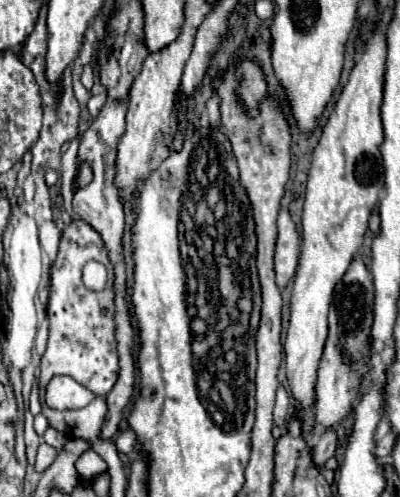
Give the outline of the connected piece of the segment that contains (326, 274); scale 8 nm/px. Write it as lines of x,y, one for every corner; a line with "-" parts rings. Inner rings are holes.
384,29
376,31
376,39
368,43
368,51
364,51
362,59
354,65
350,81
314,147
308,171
302,215
302,255
292,287
290,325
284,343
288,385
306,441
314,433
314,413
310,409
316,403
316,369
328,335
326,317
334,285
342,279
348,263
362,247
370,211
384,185
384,167
378,151
380,139
384,139
380,123
380,79
384,79

